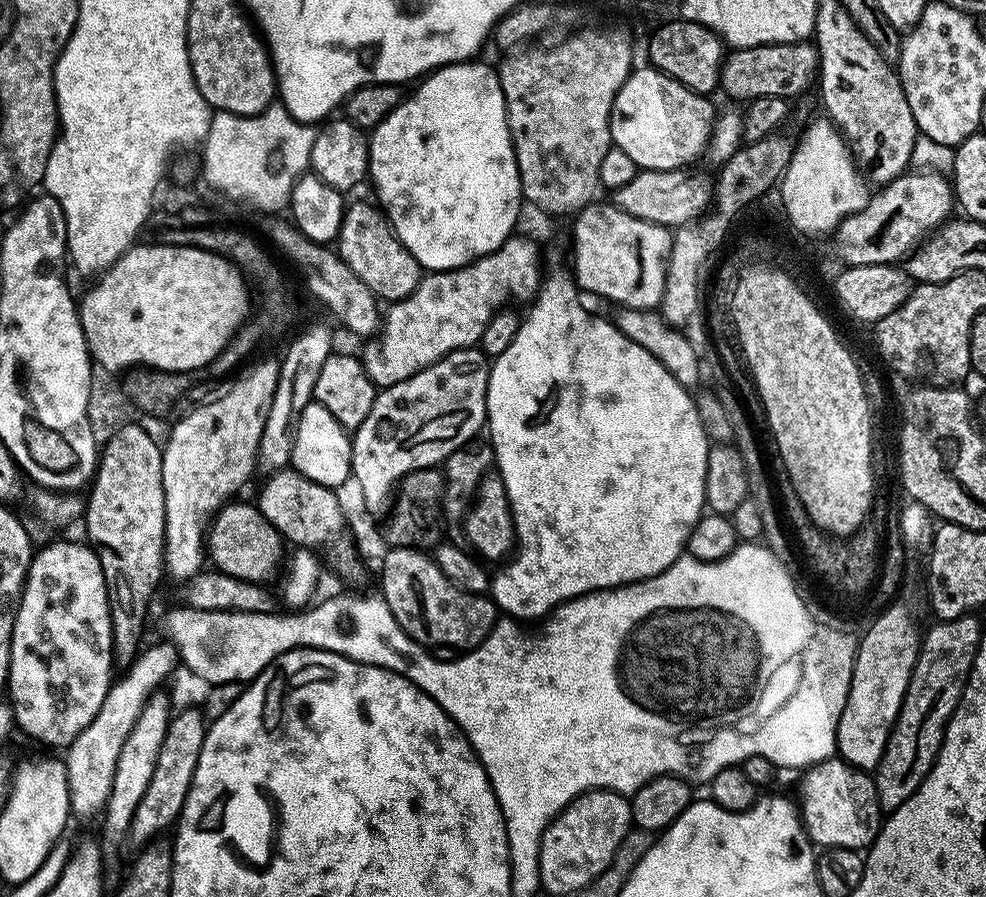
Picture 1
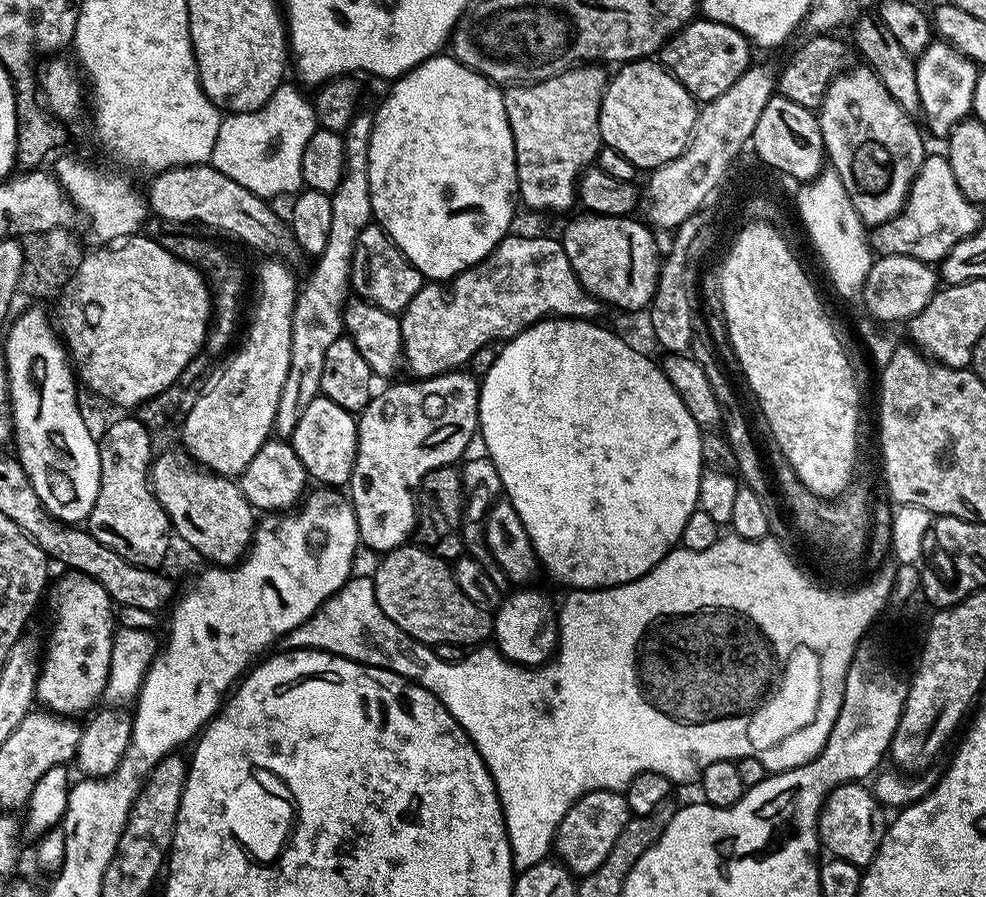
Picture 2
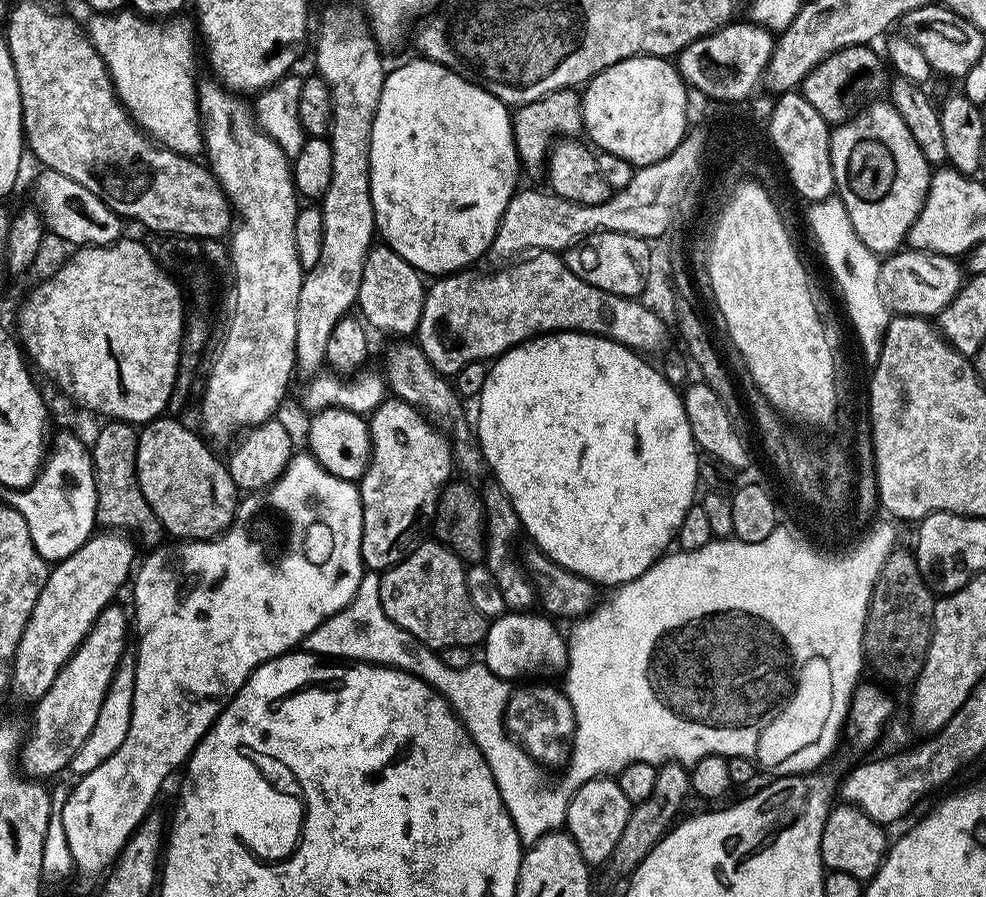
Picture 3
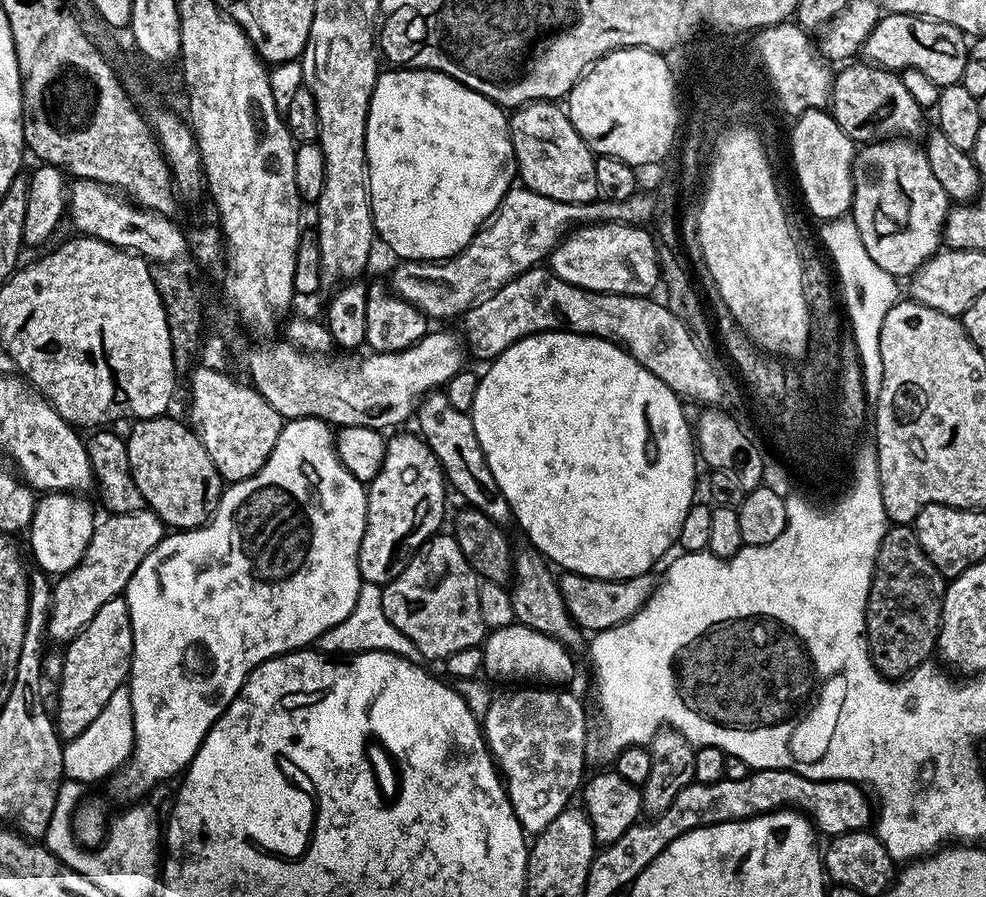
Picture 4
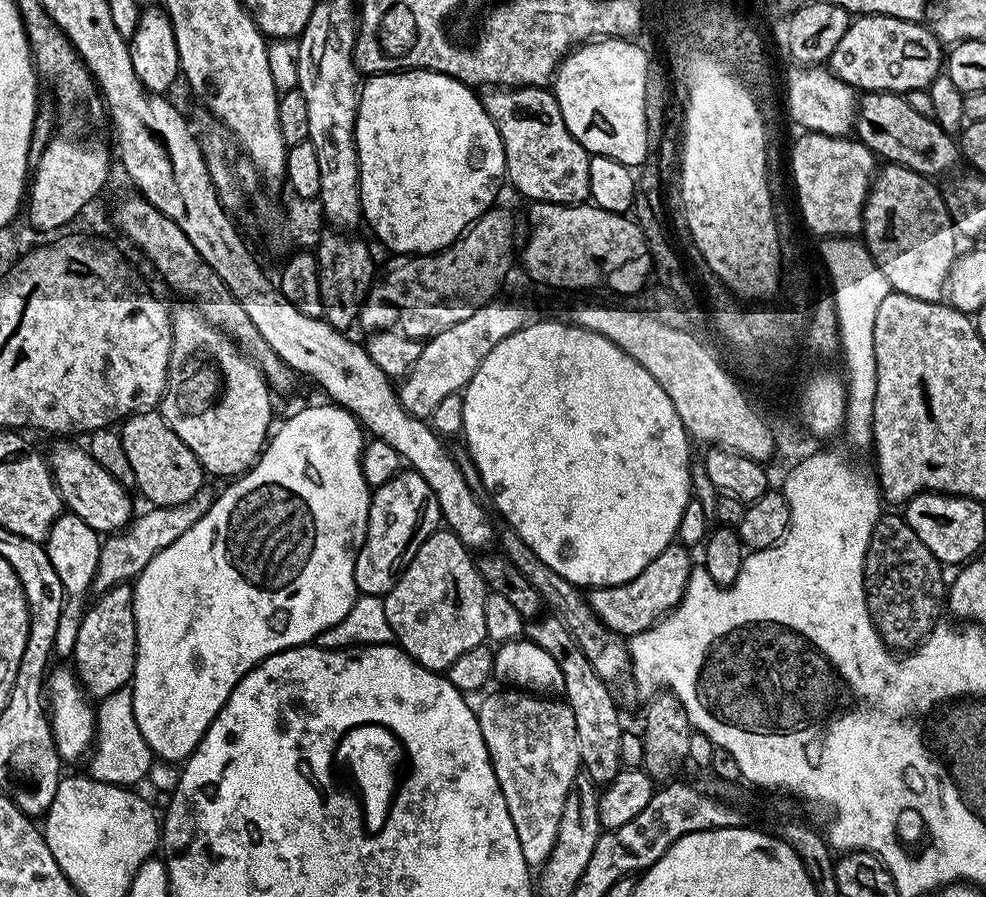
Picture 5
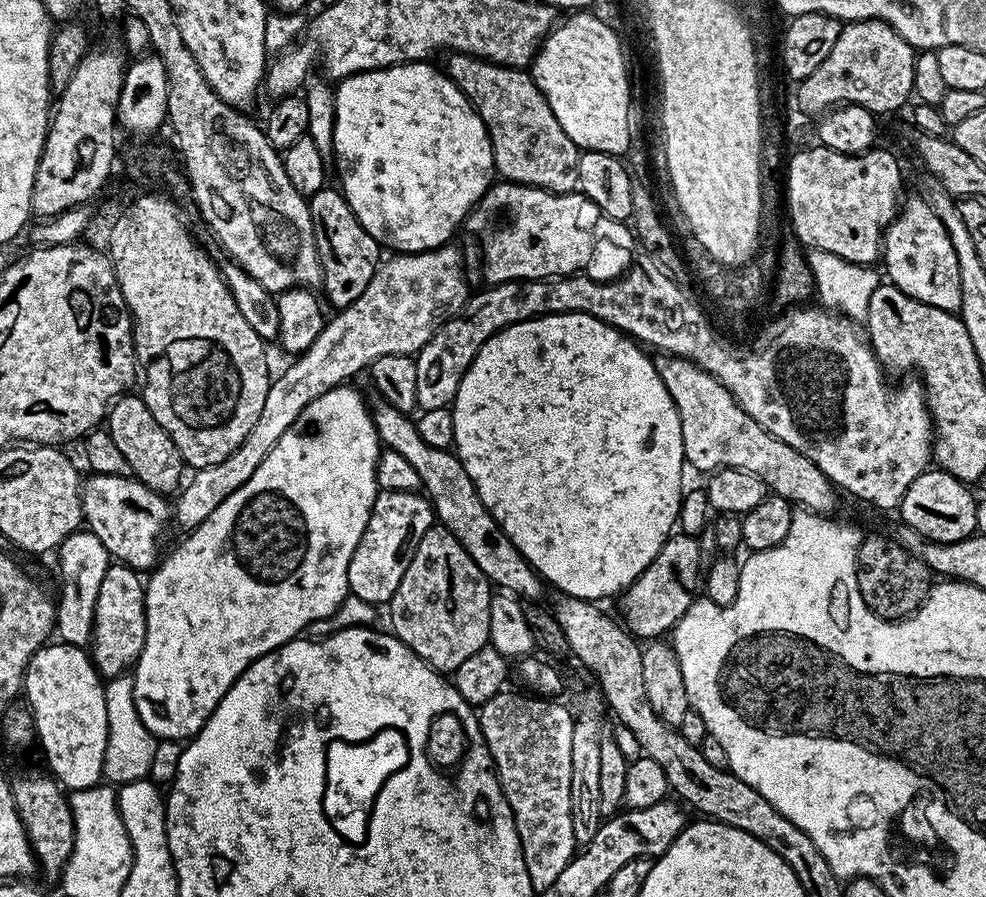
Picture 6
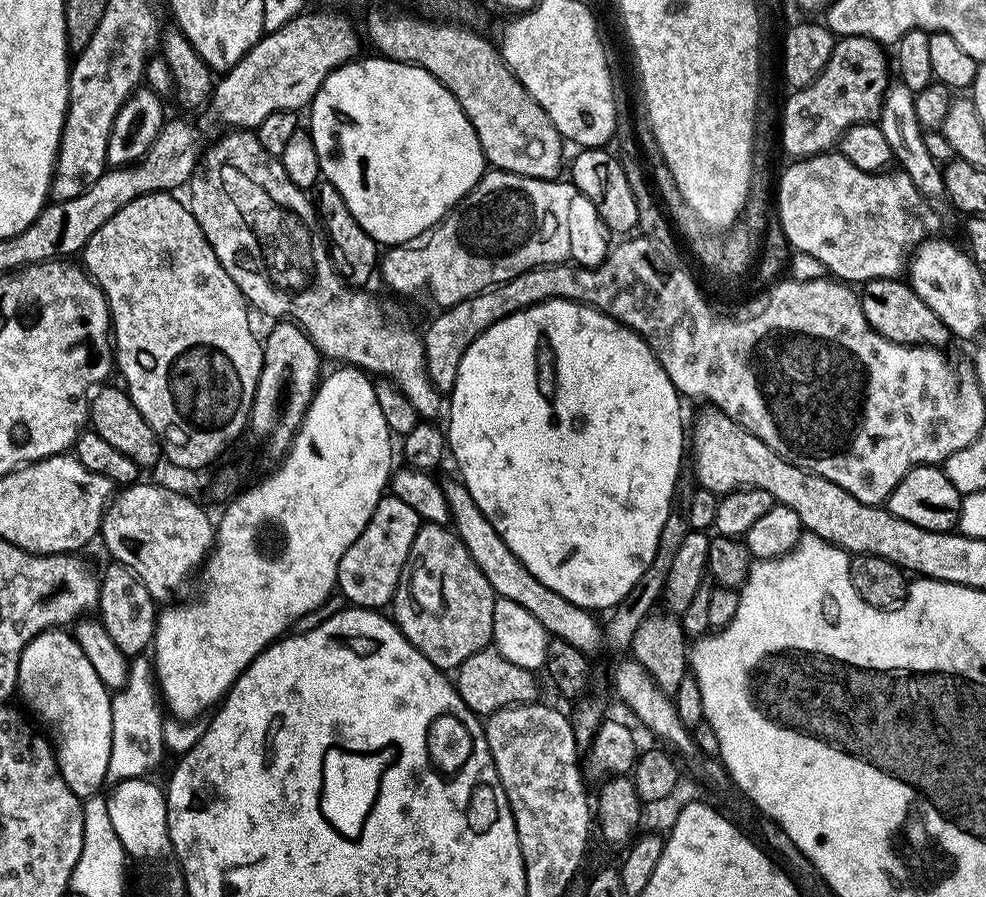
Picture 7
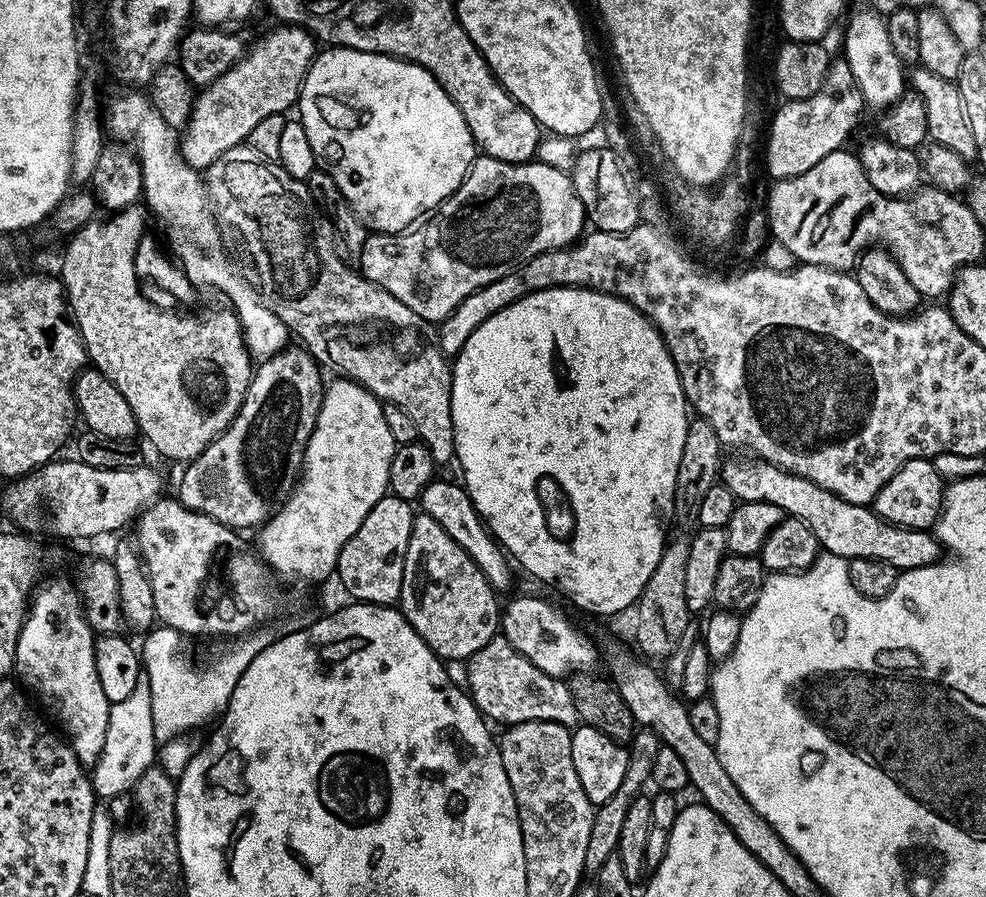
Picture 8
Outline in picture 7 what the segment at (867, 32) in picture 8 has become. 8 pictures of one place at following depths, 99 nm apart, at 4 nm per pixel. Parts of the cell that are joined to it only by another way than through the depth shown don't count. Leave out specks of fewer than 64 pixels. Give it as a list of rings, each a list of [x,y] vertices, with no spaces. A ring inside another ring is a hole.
[[[892,82],[888,85],[888,92],[884,96],[884,105],[880,107],[880,138],[890,142],[893,161],[899,171],[905,172],[918,186],[918,190],[929,202],[936,202],[944,196],[944,174],[941,165],[926,151],[924,141],[925,129],[921,128],[916,113],[916,98],[904,84]]]

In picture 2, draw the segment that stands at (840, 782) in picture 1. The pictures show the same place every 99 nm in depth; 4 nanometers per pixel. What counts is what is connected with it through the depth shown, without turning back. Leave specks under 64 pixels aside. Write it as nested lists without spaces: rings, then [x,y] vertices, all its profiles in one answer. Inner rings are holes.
[[[863,783],[843,784],[828,793],[823,808],[820,809],[820,843],[829,857],[837,856],[846,862],[854,862],[861,870],[876,856],[886,831],[885,809],[876,800],[871,787]]]

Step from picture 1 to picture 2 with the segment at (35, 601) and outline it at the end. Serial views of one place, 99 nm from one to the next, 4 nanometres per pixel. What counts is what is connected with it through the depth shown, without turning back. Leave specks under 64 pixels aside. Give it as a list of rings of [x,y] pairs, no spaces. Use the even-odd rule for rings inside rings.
[[[83,574],[68,575],[57,582],[52,592],[52,633],[48,645],[42,648],[36,698],[47,711],[76,718],[104,695],[110,670],[114,603],[98,581]]]

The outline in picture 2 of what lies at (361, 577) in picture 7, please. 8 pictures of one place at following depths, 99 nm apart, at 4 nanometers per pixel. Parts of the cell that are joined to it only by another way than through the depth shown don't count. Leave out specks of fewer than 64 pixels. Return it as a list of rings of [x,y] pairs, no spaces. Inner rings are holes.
[[[453,370],[411,382],[413,384],[392,384],[381,392],[379,389],[359,413],[356,426],[356,464],[352,467],[350,503],[360,531],[360,544],[379,554],[390,553],[409,543],[418,523],[418,489],[424,476],[435,468],[455,465],[465,455],[463,452],[472,436],[474,440],[477,435],[480,422],[480,380],[471,371]]]

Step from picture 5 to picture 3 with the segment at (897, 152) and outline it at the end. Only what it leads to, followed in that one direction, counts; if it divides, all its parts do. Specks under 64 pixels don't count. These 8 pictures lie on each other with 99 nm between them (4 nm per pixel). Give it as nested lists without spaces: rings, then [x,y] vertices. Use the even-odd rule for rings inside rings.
[[[867,44],[852,45],[830,53],[810,70],[802,83],[802,95],[830,126],[844,124],[865,106],[879,101],[889,91],[890,72],[885,61]]]

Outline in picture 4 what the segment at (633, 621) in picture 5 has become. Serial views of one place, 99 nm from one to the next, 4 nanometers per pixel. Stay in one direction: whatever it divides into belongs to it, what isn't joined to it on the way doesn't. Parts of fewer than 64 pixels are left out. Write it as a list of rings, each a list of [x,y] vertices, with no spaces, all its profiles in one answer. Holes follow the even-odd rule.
[[[561,571],[558,576],[562,602],[566,604],[572,622],[588,634],[610,630],[632,617],[651,596],[654,587],[652,578],[645,574],[629,580],[603,580],[566,571]]]

